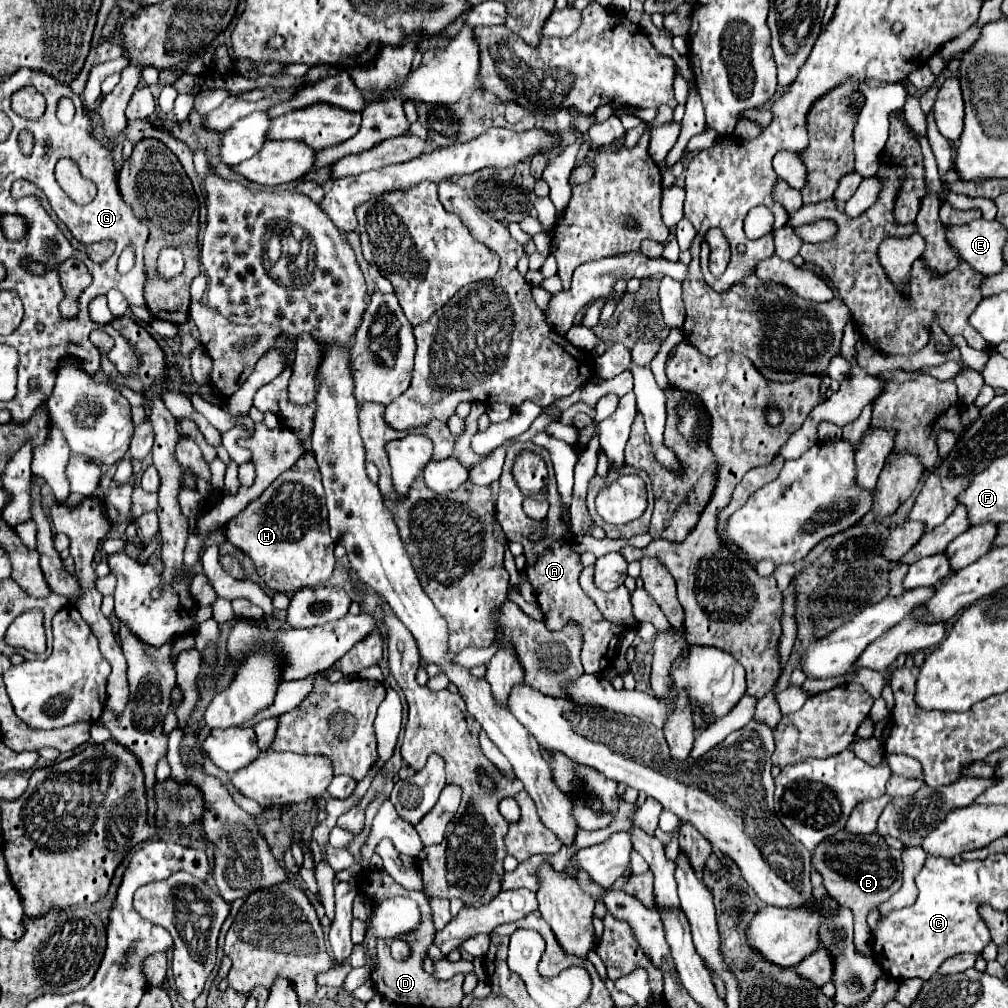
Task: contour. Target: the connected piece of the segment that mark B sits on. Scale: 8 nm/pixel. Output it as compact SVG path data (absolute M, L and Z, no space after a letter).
M840 830L840 834L832 834L816 846L812 852L812 866L824 878L824 888L840 906L846 906L854 914L854 942L858 952L872 954L872 934L866 922L866 916L872 908L886 902L892 892L898 892L902 886L902 858L900 852L886 846L884 838L878 834L850 834L848 830Z

